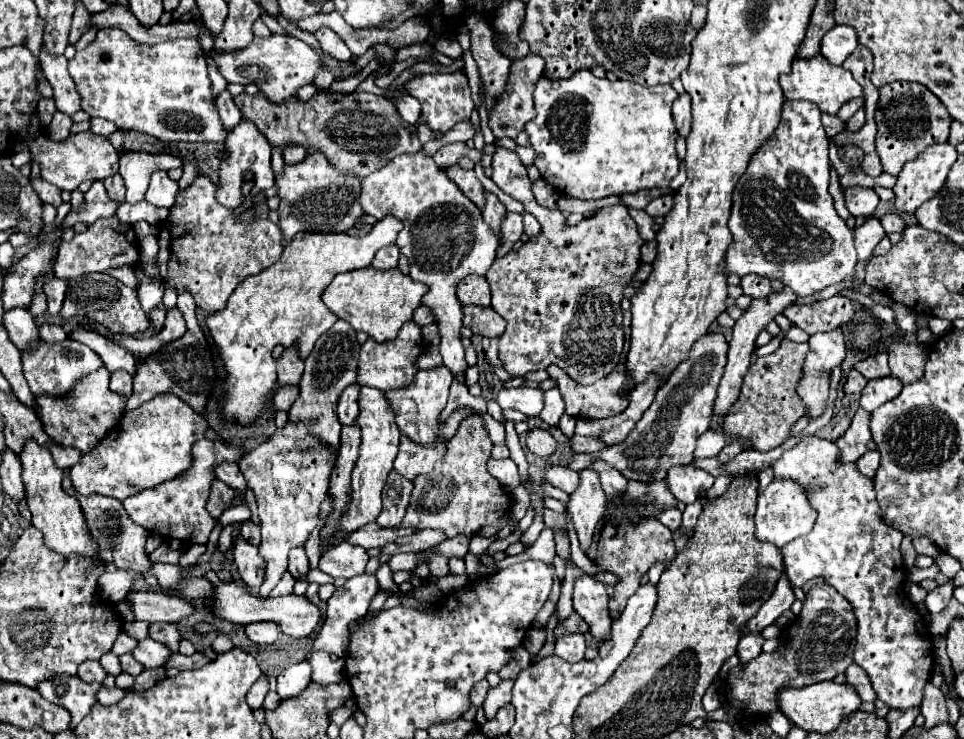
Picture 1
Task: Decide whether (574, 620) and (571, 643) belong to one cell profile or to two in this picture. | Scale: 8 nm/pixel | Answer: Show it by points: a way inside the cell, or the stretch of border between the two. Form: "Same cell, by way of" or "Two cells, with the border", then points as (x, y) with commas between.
Two cells, with the border (555, 640), (558, 640), (559, 637), (562, 637), (567, 633), (580, 633), (586, 635)

